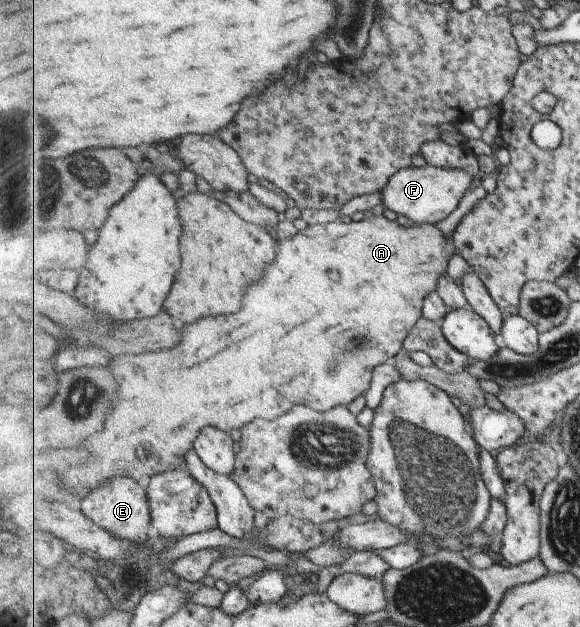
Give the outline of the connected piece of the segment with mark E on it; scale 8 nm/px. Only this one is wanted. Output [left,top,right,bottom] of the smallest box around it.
[81,476,151,544]

